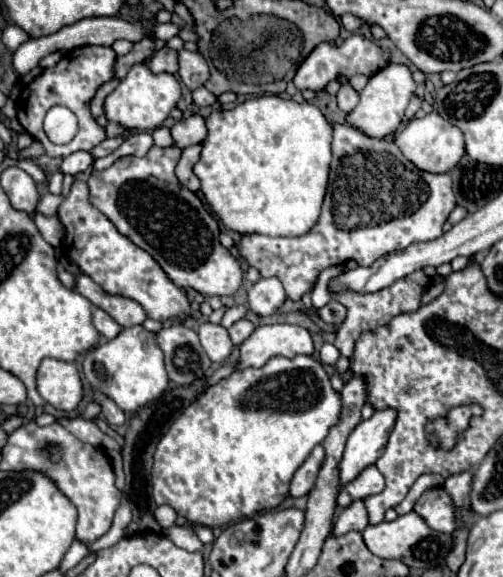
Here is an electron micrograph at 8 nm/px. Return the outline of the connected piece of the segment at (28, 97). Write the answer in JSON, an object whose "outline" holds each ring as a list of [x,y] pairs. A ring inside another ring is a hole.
{"outline":[[[77,47],[69,51],[67,55],[63,55],[63,59],[55,67],[43,69],[43,73],[33,79],[33,81],[43,81],[39,83],[39,89],[35,91],[31,87],[23,89],[23,95],[17,103],[17,119],[31,137],[43,143],[45,153],[49,157],[67,157],[75,151],[89,151],[105,139],[105,131],[97,125],[97,121],[93,121],[89,113],[89,101],[105,81],[113,79],[113,63],[115,63],[115,51],[111,47]],[[55,105],[69,107],[79,119],[79,131],[73,137],[73,141],[69,141],[67,145],[51,143],[43,131],[43,117],[49,111],[49,107],[55,107]]]}

